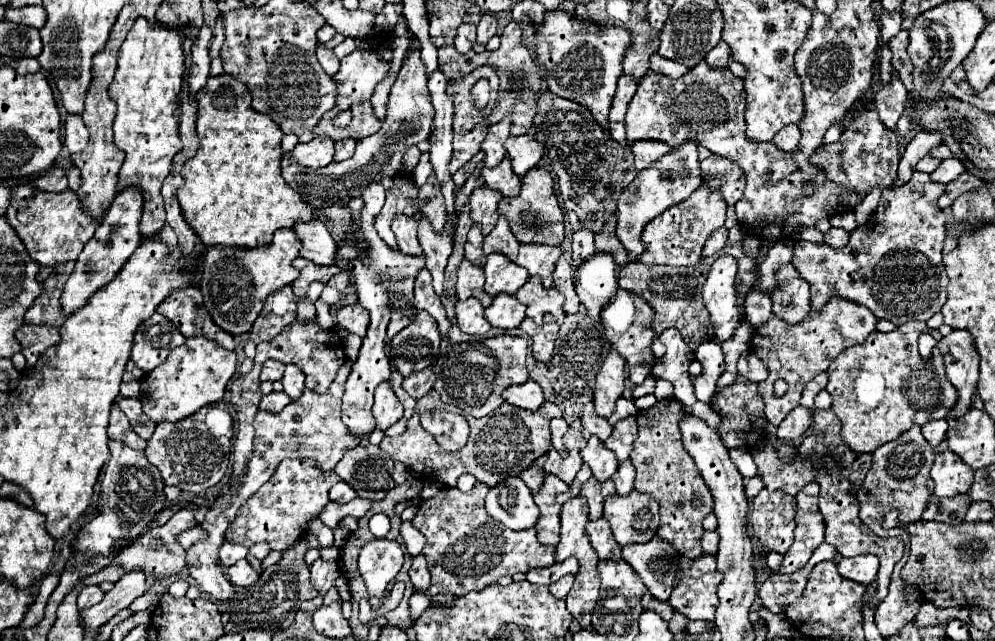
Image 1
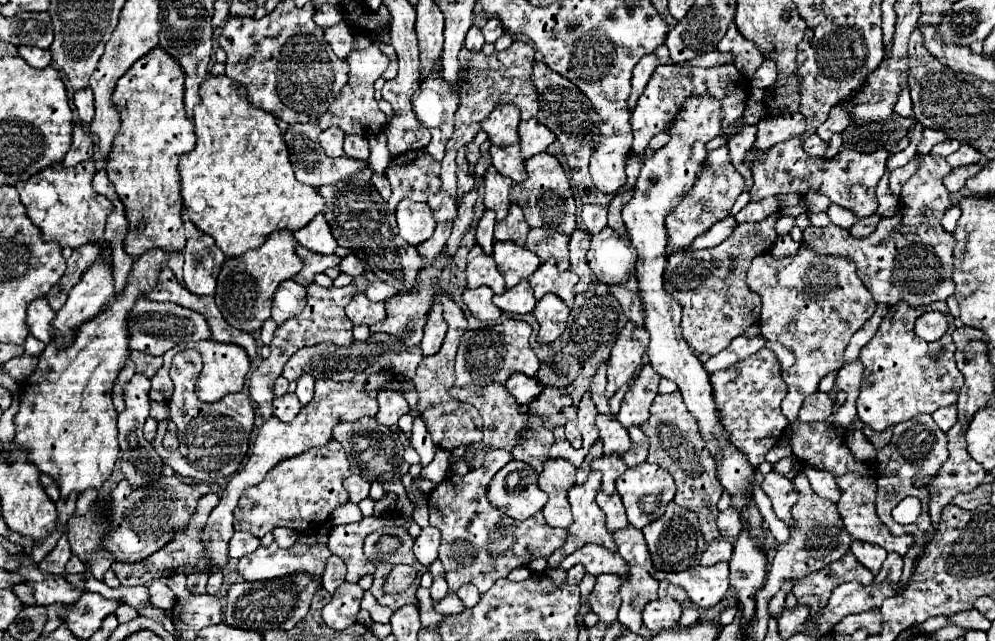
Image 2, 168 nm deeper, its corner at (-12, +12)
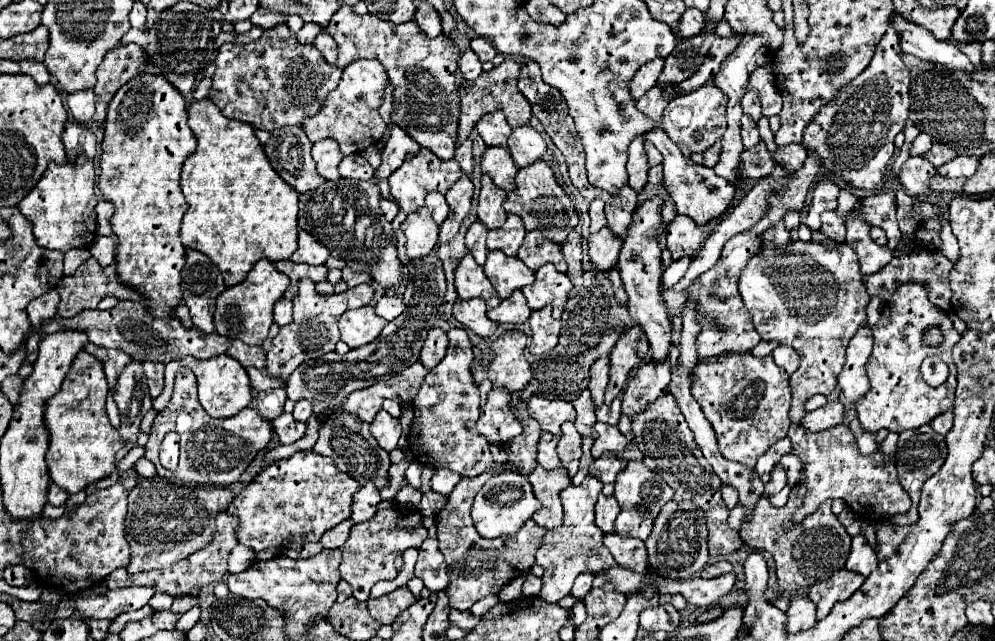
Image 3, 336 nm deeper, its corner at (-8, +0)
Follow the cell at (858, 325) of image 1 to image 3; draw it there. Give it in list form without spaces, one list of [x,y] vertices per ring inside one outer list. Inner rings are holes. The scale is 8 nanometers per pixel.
[[[788,242],[782,252],[766,252],[762,250],[748,262],[744,268],[740,282],[738,282],[740,296],[744,306],[752,314],[754,328],[758,330],[760,338],[770,342],[776,340],[778,344],[792,346],[800,356],[800,368],[790,376],[790,390],[792,390],[792,404],[788,418],[792,424],[800,422],[806,414],[806,402],[814,394],[830,394],[836,388],[836,378],[844,366],[846,346],[856,334],[860,326],[868,322],[866,306],[870,302],[868,292],[862,284],[862,272],[856,258],[856,252],[846,244],[840,244],[836,250],[828,250],[818,242]]]

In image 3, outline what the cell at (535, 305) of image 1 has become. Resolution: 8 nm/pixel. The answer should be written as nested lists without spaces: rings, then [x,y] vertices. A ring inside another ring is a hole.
[[[544,264],[536,272],[536,280],[530,286],[524,286],[522,292],[528,300],[528,306],[532,310],[540,310],[542,306],[550,304],[552,316],[558,320],[562,316],[562,310],[568,302],[568,292],[572,290],[572,282],[566,278],[566,274],[558,272],[552,264]]]

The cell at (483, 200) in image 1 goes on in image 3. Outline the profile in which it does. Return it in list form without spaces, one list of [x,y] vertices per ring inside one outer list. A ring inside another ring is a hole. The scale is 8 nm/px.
[[[484,174],[482,176],[482,188],[478,198],[478,218],[484,226],[500,228],[506,222],[506,210],[502,208],[502,202],[506,198],[506,192],[494,186],[494,182]]]

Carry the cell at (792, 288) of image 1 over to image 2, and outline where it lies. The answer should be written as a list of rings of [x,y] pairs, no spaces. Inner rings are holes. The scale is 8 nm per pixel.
[[[786,234],[784,238],[776,238],[776,242],[772,244],[772,254],[776,256],[776,258],[786,258],[786,256],[792,256],[792,254],[796,254],[796,250],[798,250],[798,242],[794,242],[792,238],[790,238],[790,234]]]

